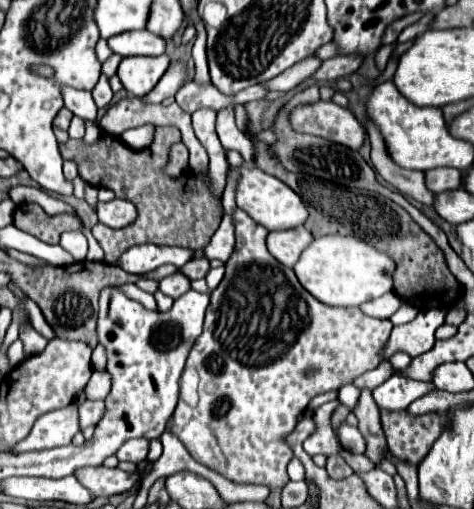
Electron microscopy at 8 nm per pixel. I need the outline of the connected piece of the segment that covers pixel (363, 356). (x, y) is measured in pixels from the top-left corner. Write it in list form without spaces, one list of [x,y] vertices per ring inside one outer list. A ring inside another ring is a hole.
[[[241,209],[235,211],[235,251],[229,257],[229,261],[225,263],[227,271],[223,281],[219,283],[219,287],[215,291],[211,291],[211,303],[207,307],[207,315],[205,315],[205,325],[203,325],[203,333],[201,337],[195,341],[185,371],[181,375],[181,393],[179,393],[179,403],[177,409],[173,413],[173,423],[171,423],[171,433],[175,437],[179,437],[179,441],[187,447],[187,451],[191,453],[191,457],[195,461],[199,461],[201,465],[217,471],[219,475],[223,475],[225,479],[233,481],[233,483],[253,483],[253,485],[269,485],[271,489],[283,489],[289,483],[289,475],[287,475],[287,463],[293,457],[291,449],[287,449],[283,437],[289,435],[299,417],[303,415],[303,411],[307,409],[309,401],[325,391],[331,389],[339,389],[341,385],[345,385],[347,381],[353,381],[355,377],[359,377],[361,373],[375,369],[381,363],[379,351],[385,345],[385,341],[389,339],[389,333],[393,329],[393,323],[387,319],[375,319],[365,315],[359,307],[331,307],[325,305],[321,301],[317,301],[309,291],[303,289],[303,285],[297,281],[293,269],[279,265],[279,261],[275,261],[275,257],[271,257],[271,253],[267,251],[265,239],[267,239],[267,229],[263,229],[259,223],[255,223],[251,217],[247,217],[247,213],[243,213]]]

